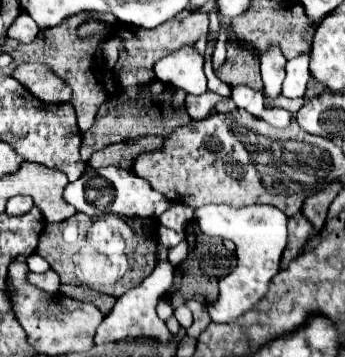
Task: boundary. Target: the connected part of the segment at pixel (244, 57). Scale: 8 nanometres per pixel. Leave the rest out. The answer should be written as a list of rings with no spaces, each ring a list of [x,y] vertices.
[[[228,27],[228,41],[226,41],[226,61],[216,69],[216,75],[226,81],[228,85],[248,85],[256,91],[262,91],[260,79],[260,65],[258,55],[252,51],[244,41],[236,39],[232,29]]]

